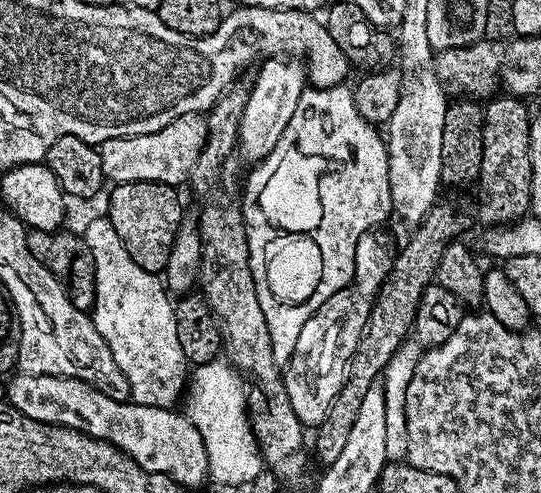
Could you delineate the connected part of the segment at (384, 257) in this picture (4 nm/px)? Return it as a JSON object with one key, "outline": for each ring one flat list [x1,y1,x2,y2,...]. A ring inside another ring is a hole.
{"outline":[[365,231,356,245,356,257,354,258,354,277,350,286,342,291,332,293,308,321,304,321,304,329,300,329,300,337,296,337,296,349,290,358,284,363,284,382,288,389,288,401,292,401,292,409,296,417,302,423,303,428,317,429,328,417,328,409,336,401,340,389,346,383,346,374,350,372,350,362,356,353,356,345,360,345,360,337,368,325,370,310,374,307,374,299,378,296,378,290,382,283,390,275,394,264,394,255,386,244,386,239,374,231]]}

